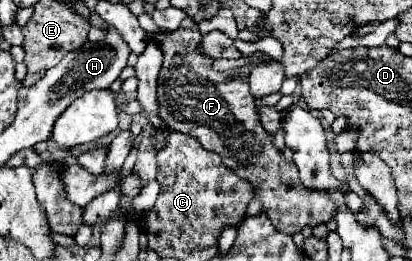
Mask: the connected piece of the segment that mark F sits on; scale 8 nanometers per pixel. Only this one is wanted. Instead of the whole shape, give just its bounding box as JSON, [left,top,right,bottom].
[157,19,339,235]

